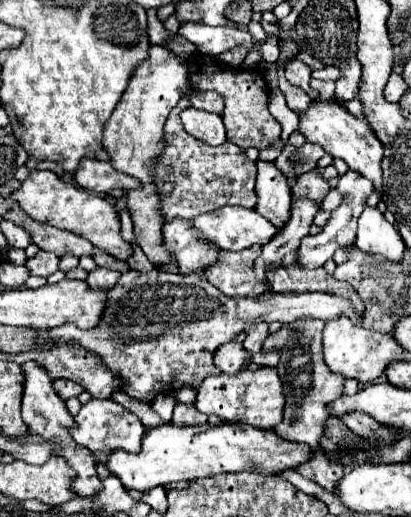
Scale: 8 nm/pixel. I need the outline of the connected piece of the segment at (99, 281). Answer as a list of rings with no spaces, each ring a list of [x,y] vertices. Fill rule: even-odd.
[[[98,267],[96,271],[92,271],[90,275],[88,275],[88,279],[86,279],[86,283],[92,287],[92,289],[104,289],[104,291],[108,291],[108,289],[112,289],[116,283],[118,283],[118,279],[120,279],[120,271],[112,271],[112,269],[106,269],[106,267]]]

